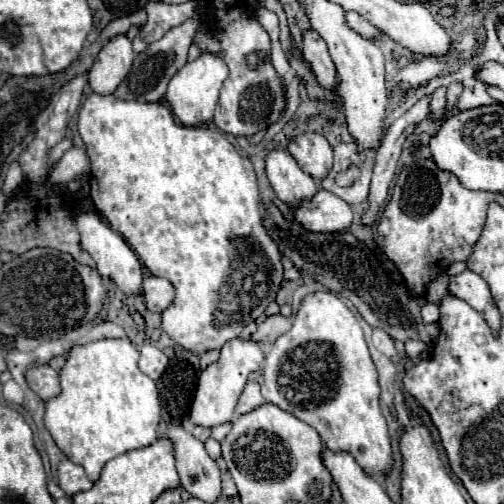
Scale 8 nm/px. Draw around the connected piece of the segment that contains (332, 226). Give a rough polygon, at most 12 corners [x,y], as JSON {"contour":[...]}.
{"contour":[[321,188],[295,218],[311,232],[341,232],[353,212]]}

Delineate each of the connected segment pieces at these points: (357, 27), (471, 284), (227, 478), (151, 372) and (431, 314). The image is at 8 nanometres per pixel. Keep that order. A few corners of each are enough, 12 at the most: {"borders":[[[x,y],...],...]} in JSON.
{"borders":[[[347,12],[349,26],[365,38],[381,32],[357,12]],[[463,270],[451,278],[449,292],[483,314],[499,336],[501,316],[489,284]],[[223,460],[221,478],[223,478],[223,494],[225,496],[237,496],[235,482],[225,468]],[[141,348],[139,370],[159,380],[169,358],[159,348]],[[425,304],[421,314],[423,322],[431,324],[439,320],[439,306]]]}

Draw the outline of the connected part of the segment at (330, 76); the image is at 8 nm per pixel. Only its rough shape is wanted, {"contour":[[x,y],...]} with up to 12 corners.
{"contour":[[305,30],[301,52],[319,84],[333,90],[337,68],[325,40]]}

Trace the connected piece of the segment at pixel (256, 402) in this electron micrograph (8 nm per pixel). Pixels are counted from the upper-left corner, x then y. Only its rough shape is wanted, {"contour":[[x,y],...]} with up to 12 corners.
{"contour":[[249,380],[239,404],[237,416],[265,404],[259,384]]}

